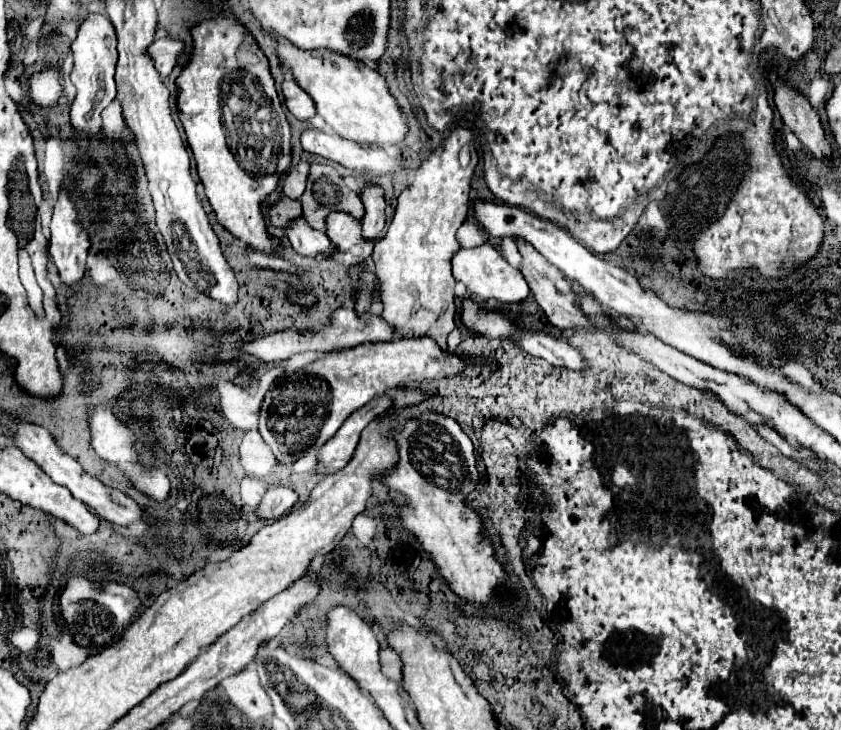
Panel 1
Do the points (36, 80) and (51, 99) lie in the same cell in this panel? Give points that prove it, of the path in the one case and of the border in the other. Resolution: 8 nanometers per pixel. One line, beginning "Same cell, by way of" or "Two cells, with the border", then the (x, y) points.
Same cell, by way of (43, 90)

